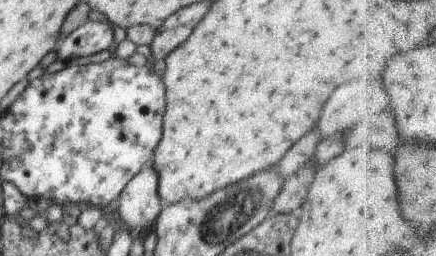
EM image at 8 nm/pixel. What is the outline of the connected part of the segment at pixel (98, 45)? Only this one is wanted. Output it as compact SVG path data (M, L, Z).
M87 21L63 40L59 41L56 59L66 65L81 58L91 56L101 50L107 50L114 44L113 28L110 22Z

